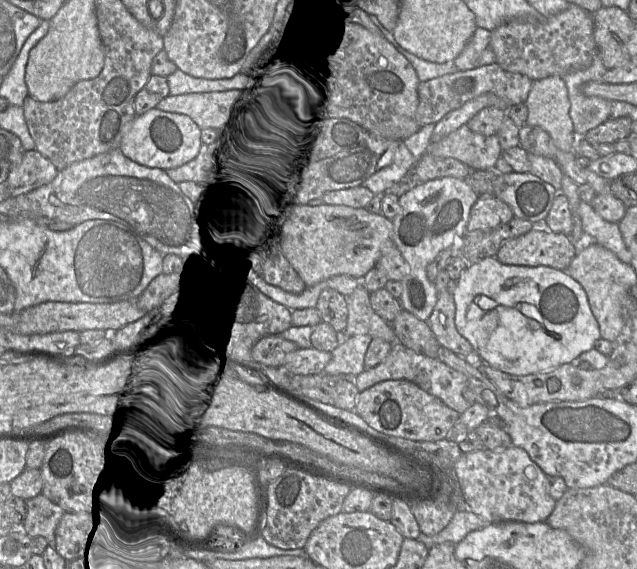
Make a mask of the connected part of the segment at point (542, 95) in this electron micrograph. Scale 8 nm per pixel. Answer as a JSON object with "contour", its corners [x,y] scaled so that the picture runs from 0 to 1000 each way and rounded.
{"contour":[[[862,134],[837,144],[827,176],[827,218],[854,227],[874,260],[896,267],[901,221],[895,207],[895,178],[881,134]]]}

